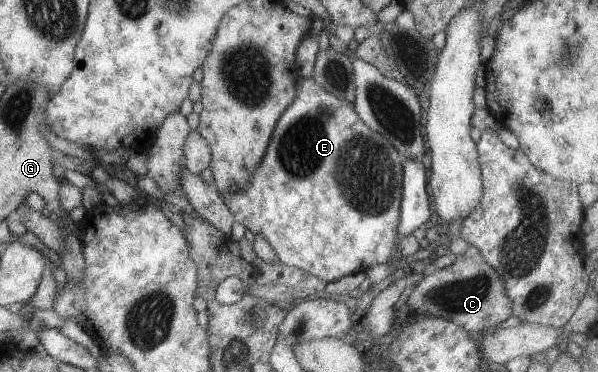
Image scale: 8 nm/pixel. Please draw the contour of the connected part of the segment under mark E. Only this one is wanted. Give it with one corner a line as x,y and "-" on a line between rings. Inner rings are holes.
299,78
298,85
295,86
295,97
293,102
285,108
285,112
279,116
279,120
275,122
273,127
272,136
269,136
269,144
265,148
265,154
263,154
263,160
261,164
257,166
257,170
253,172
253,176
249,178
249,182
243,186
241,192
231,192
231,194
225,194
224,204
229,208
233,219
237,222
241,222
245,227
257,229
257,232
265,238
275,257
282,264
293,266
300,269
302,272
319,278
322,282
332,283
347,275
353,275
355,273
364,273
371,266
384,264
391,258
389,254
395,250
397,246
397,236
395,236
395,228
400,216
400,202
402,198
402,174
403,174
403,158
397,154
393,149
393,146
384,140
369,128
365,127
365,124
361,123
361,120
357,117
352,104
341,102
336,98
333,98
331,94
321,86
318,86
313,82
312,78
-
337,174
343,176
343,180
347,180
351,184
351,194
349,198
343,194
341,186
339,186
339,180
337,180

